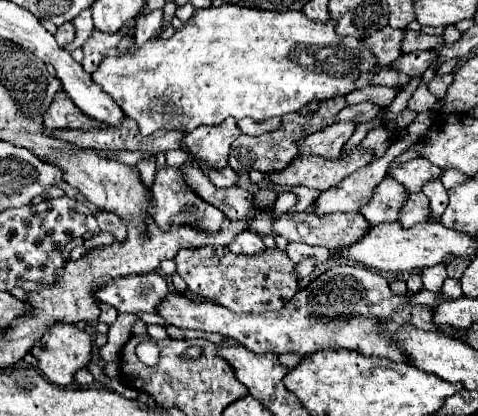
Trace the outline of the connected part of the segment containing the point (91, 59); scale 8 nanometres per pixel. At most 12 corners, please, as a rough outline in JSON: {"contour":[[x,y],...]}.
{"contour":[[92,30],[82,66],[88,74],[106,56],[118,56],[120,34]]}

